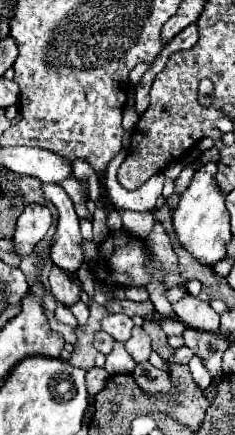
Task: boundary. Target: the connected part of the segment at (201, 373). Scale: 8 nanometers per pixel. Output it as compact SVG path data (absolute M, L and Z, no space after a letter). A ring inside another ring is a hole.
M195 357L189 361L189 369L191 369L191 375L195 379L195 383L201 387L201 389L207 389L212 384L212 376L207 370L207 367L203 365L203 359L201 357Z

